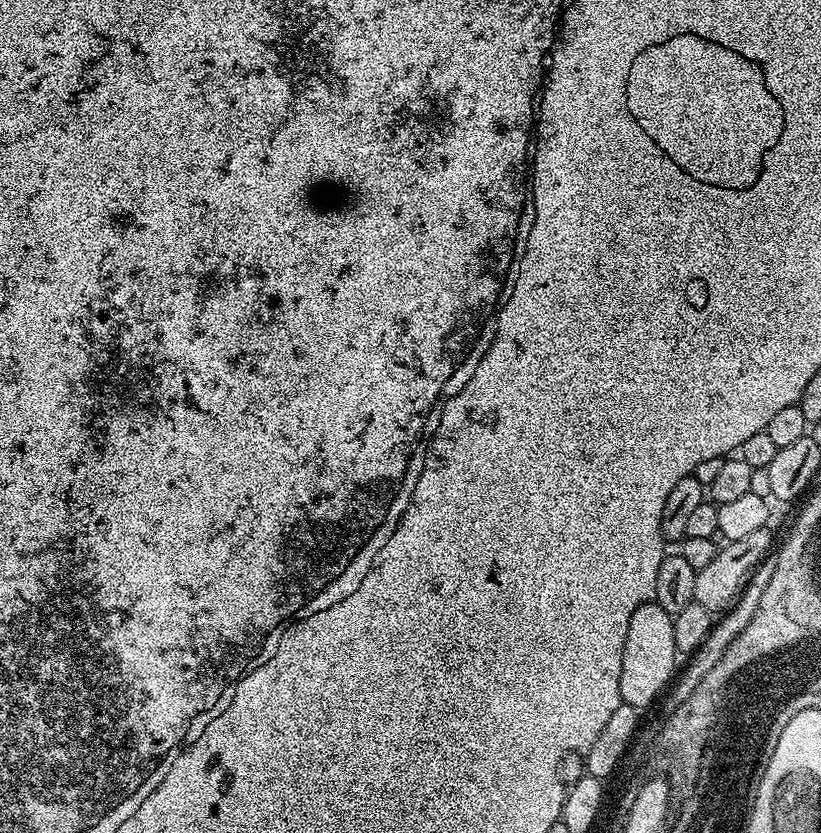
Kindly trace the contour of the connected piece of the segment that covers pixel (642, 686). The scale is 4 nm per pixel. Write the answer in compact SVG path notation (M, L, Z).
M654 602L640 604L626 630L626 646L622 650L622 678L620 698L623 703L645 710L664 692L664 687L676 672L678 653L674 646L674 622L670 613Z

